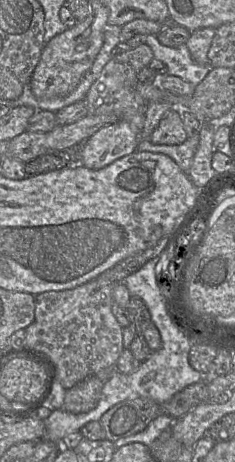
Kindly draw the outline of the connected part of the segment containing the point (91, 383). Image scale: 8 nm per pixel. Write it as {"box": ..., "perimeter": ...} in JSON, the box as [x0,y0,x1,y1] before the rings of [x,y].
{"box":[62,366,116,414],"perimeter":[[[116,366],[103,368],[67,389],[62,409],[73,414],[86,413],[94,409],[105,382],[115,371]]]}

